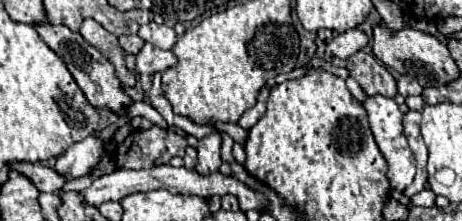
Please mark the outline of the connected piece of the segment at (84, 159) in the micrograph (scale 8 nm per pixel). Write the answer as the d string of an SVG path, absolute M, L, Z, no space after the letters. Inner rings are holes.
M97 136L85 138L83 142L77 142L75 146L71 146L65 154L61 154L55 160L53 170L61 176L65 176L67 180L71 178L81 178L85 176L101 158L105 142L99 140Z

